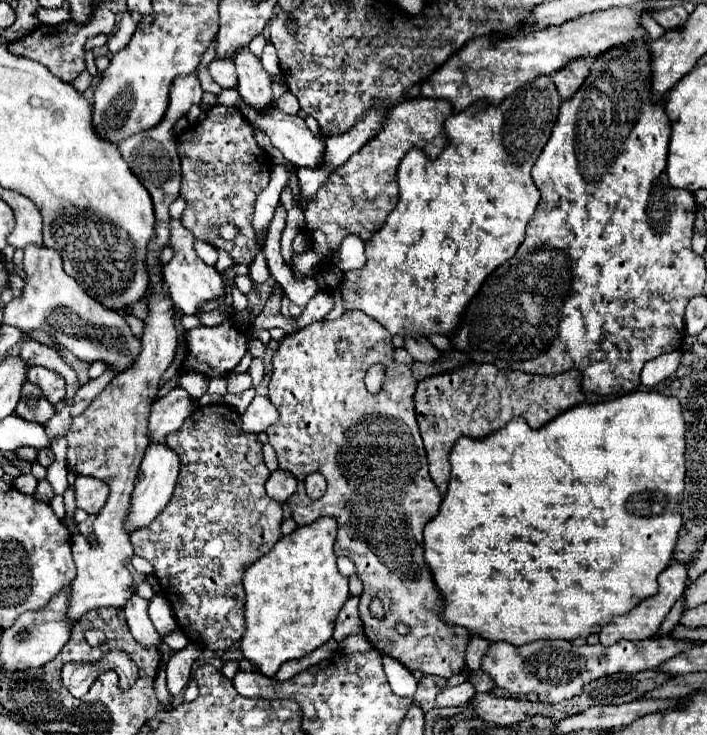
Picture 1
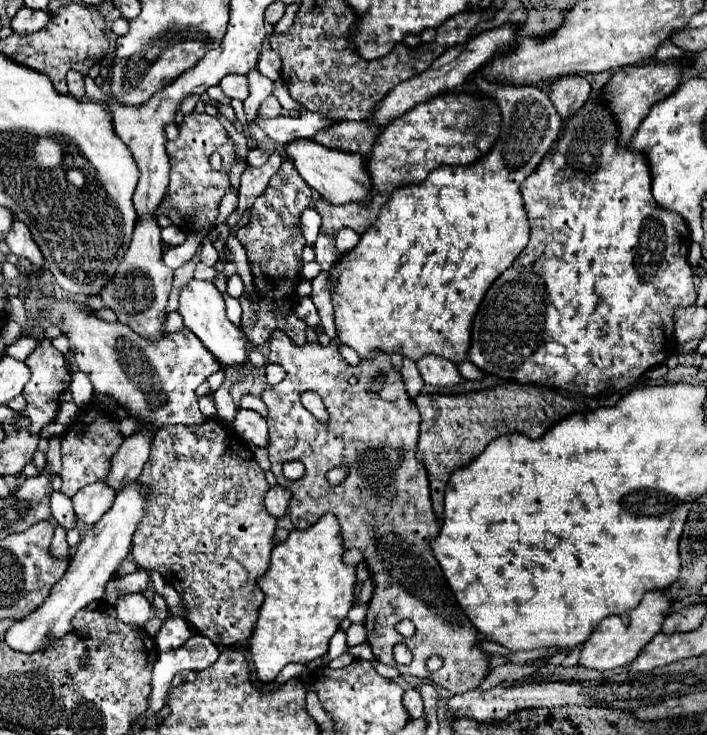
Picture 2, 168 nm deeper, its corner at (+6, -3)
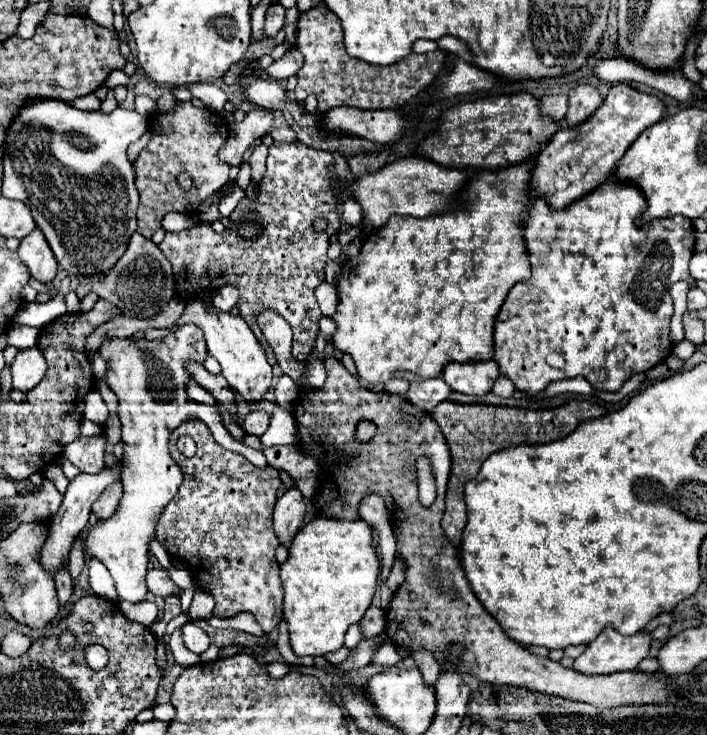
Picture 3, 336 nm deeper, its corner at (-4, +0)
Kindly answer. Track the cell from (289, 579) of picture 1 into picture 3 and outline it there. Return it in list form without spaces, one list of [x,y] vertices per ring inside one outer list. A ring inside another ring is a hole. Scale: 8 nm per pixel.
[[[312,518],[298,530],[298,536],[290,544],[288,560],[280,566],[280,578],[284,586],[284,622],[288,624],[290,646],[296,656],[324,656],[344,646],[344,634],[350,624],[362,620],[364,612],[372,604],[376,580],[380,574],[380,562],[372,540],[372,528],[364,520],[328,520]]]

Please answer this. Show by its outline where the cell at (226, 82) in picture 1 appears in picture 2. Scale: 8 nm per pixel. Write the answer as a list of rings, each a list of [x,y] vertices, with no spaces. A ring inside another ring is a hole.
[[[226,75],[226,79],[222,79],[220,87],[228,97],[240,99],[240,101],[244,101],[248,97],[248,93],[250,93],[248,77],[244,77],[244,75]]]

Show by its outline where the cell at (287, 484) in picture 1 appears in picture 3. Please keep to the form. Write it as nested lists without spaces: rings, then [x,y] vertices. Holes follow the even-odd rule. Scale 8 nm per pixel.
[[[298,488],[286,490],[274,506],[274,528],[282,544],[290,546],[306,514],[306,502]]]

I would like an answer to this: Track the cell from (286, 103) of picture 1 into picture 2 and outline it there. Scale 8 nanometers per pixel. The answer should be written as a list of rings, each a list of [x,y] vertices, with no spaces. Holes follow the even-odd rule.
[[[270,95],[270,97],[266,97],[264,99],[264,103],[260,105],[260,109],[258,109],[258,115],[262,117],[262,119],[272,119],[272,117],[278,117],[280,115],[280,103],[278,103],[278,99],[274,97],[274,95]]]

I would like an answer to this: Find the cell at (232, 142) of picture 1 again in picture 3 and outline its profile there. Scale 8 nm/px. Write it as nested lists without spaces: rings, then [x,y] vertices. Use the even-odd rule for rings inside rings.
[[[178,102],[174,114],[152,116],[150,118],[154,138],[138,154],[136,166],[136,186],[140,192],[138,206],[138,232],[146,238],[162,226],[162,218],[168,212],[182,212],[188,216],[198,216],[198,206],[216,194],[226,182],[230,166],[218,158],[220,146],[228,140],[228,126],[216,118],[216,112],[210,108],[196,108],[192,102]],[[186,170],[194,184],[192,188],[180,190],[176,176]]]

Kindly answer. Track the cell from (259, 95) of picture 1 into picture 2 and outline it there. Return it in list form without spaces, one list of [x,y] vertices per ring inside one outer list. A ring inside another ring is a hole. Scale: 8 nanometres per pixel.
[[[304,113],[300,117],[276,117],[276,119],[256,119],[256,125],[276,143],[292,143],[296,139],[312,139],[316,131],[328,129],[334,121],[320,113]]]

